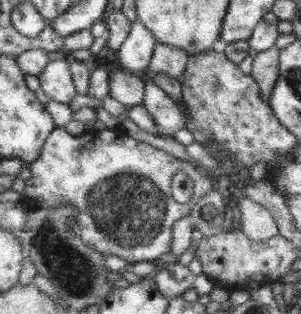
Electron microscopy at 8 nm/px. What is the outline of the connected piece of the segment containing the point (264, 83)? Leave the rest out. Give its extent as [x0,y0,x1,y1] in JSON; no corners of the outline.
[250,46,279,102]

